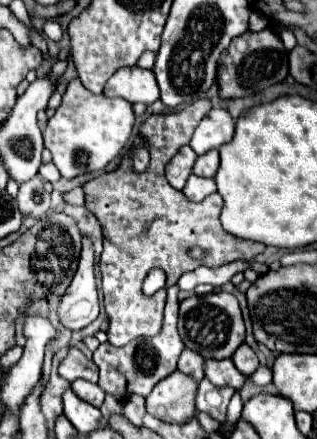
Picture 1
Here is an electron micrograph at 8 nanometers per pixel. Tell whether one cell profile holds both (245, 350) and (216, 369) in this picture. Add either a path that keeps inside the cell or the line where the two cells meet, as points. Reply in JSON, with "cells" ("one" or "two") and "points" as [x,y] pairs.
{"cells":"two","points":[[231,359],[232,362],[234,362],[234,364],[236,365],[236,368],[238,368],[238,370],[242,372],[244,376],[247,377]]}

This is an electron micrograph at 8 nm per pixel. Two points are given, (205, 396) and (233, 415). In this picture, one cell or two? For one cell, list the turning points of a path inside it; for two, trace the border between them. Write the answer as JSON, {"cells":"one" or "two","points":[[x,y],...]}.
{"cells":"two","points":[[225,423],[225,421],[227,420],[227,411],[229,408],[230,400],[237,391]]}

